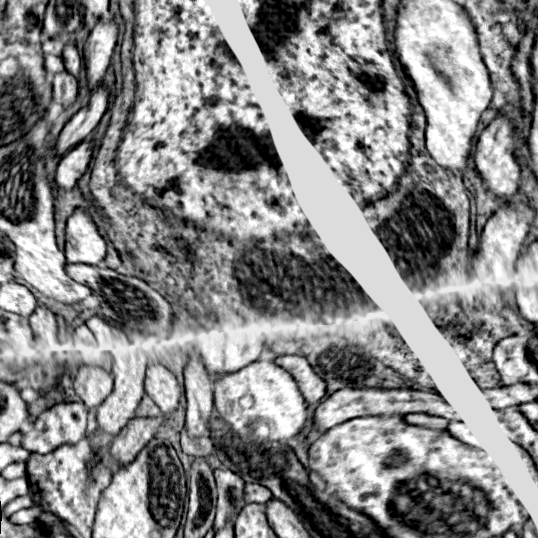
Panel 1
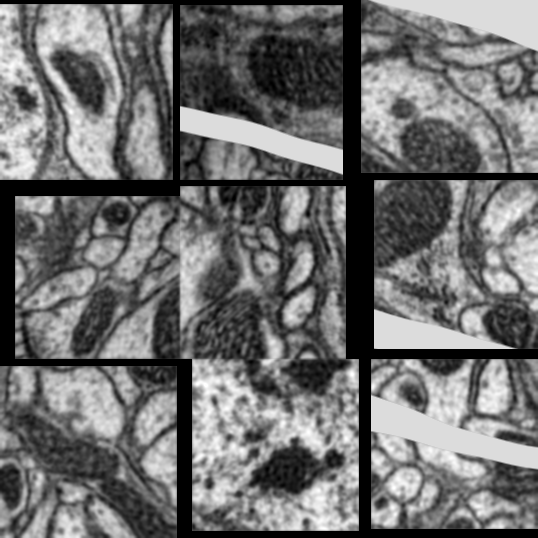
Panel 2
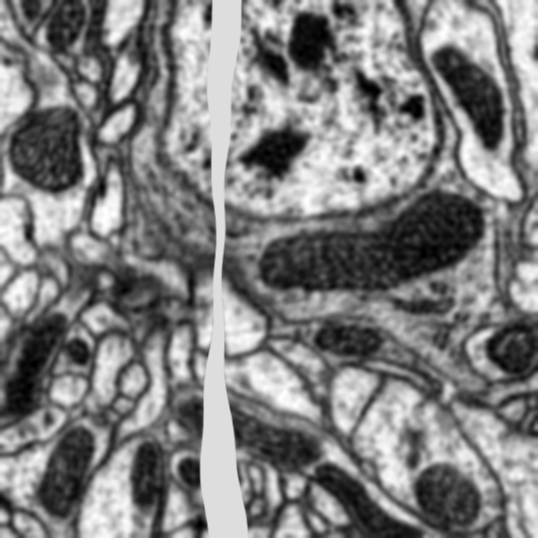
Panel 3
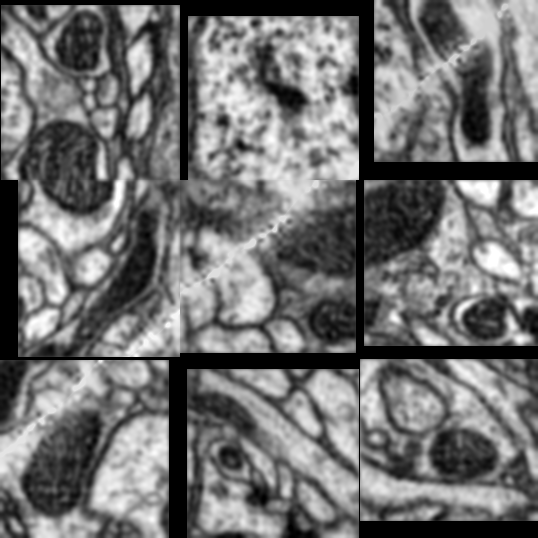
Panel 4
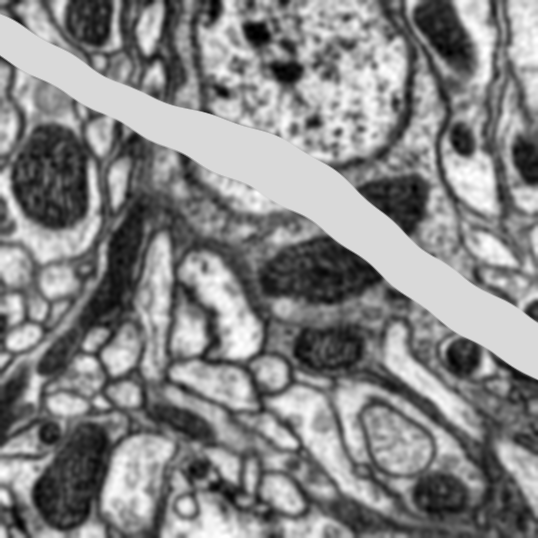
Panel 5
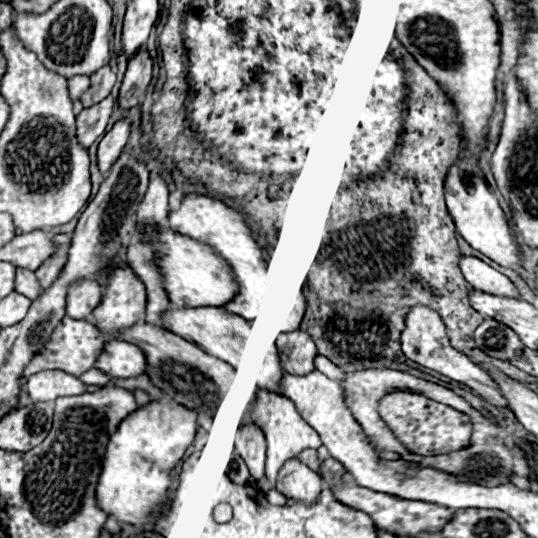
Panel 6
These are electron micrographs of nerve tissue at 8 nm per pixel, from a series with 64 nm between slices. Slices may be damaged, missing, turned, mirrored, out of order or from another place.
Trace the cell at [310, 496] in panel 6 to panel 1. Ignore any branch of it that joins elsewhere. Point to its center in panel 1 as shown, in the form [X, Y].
[281, 520]

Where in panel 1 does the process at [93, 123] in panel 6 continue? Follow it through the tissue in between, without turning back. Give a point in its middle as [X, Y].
[65, 90]

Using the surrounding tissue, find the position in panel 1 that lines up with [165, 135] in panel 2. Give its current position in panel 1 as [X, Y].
[524, 137]

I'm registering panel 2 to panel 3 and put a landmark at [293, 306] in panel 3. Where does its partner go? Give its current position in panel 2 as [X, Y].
[282, 116]

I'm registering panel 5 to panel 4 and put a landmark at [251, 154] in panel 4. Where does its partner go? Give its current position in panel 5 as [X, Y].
[255, 117]

